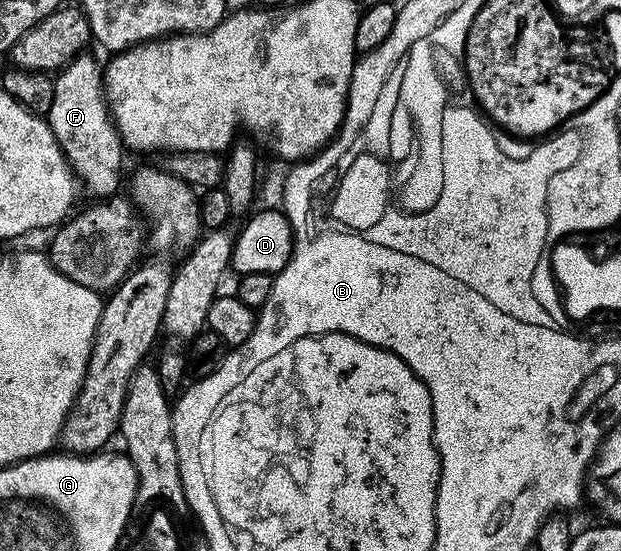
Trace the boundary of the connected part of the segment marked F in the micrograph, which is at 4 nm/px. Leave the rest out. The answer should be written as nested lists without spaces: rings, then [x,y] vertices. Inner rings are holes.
[[[80,53],[54,80],[53,109],[49,109],[46,121],[82,190],[96,195],[96,200],[106,200],[120,190],[125,148],[103,89],[103,67],[91,53]]]

